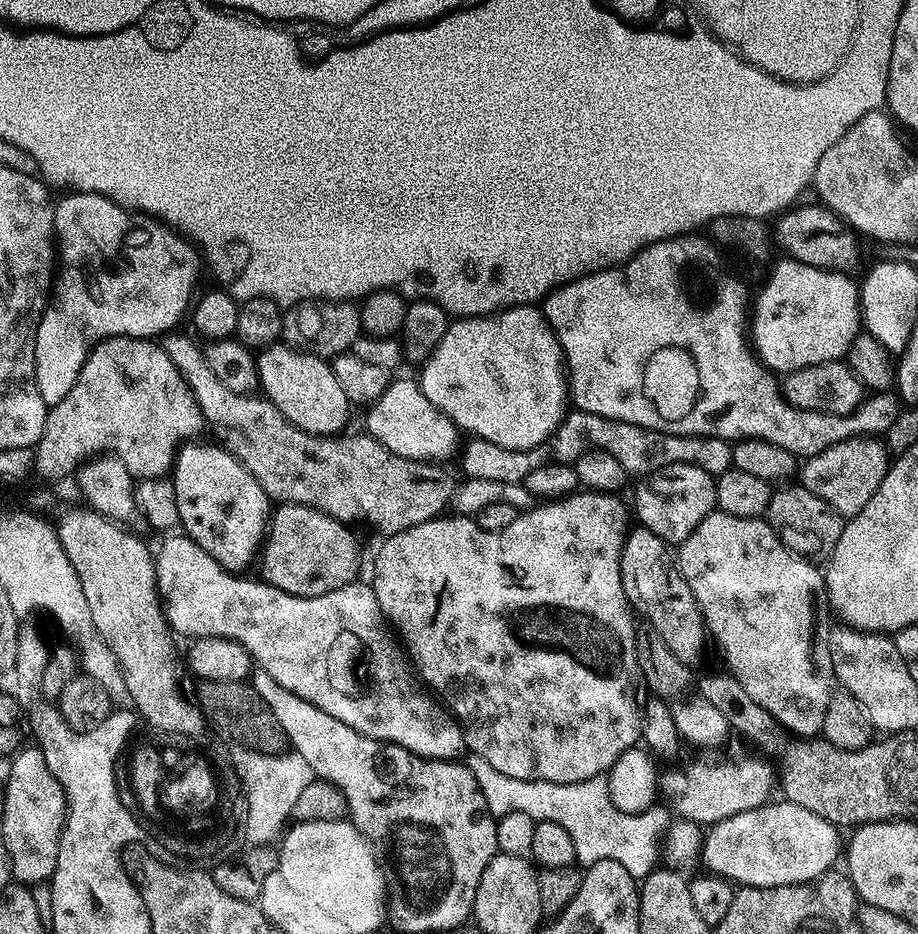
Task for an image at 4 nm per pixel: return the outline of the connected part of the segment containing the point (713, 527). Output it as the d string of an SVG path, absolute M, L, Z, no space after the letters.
M713 510L694 530L694 534L690 534L690 538L686 538L678 548L680 573L684 575L684 581L690 586L690 590L698 602L707 631L711 637L713 634L724 650L724 654L728 658L729 666L727 665L727 667L735 673L736 680L744 687L746 694L750 694L750 698L754 698L754 702L758 702L758 706L762 706L762 710L770 713L779 724L798 738L816 738L823 733L826 706L834 695L833 689L828 689L827 682L822 677L815 676L816 664L812 661L812 639L816 636L816 595L824 592L824 577L821 569L819 567L816 569L812 564L815 563L811 559L797 556L780 541L776 537L776 531L768 525L767 519L734 518L734 514L726 514L719 510Z

